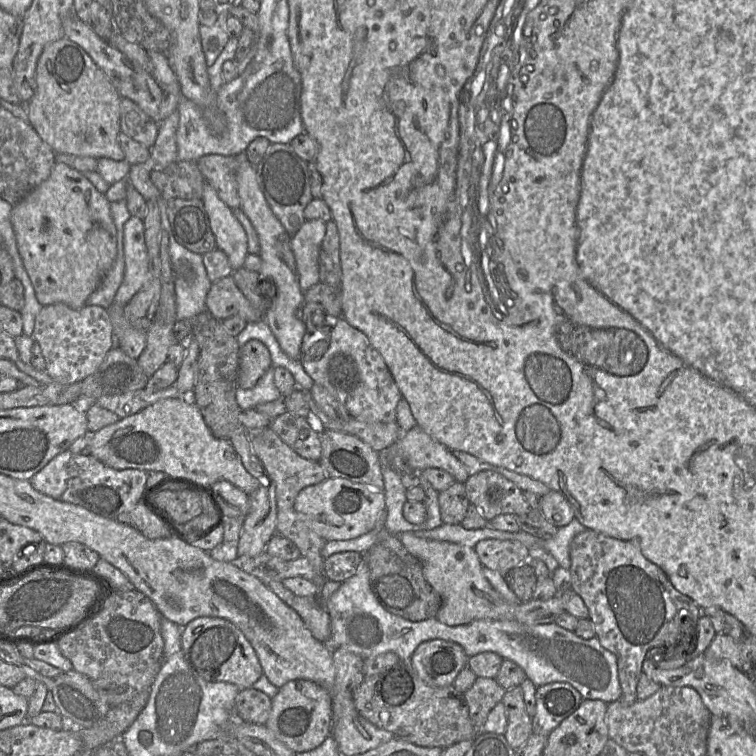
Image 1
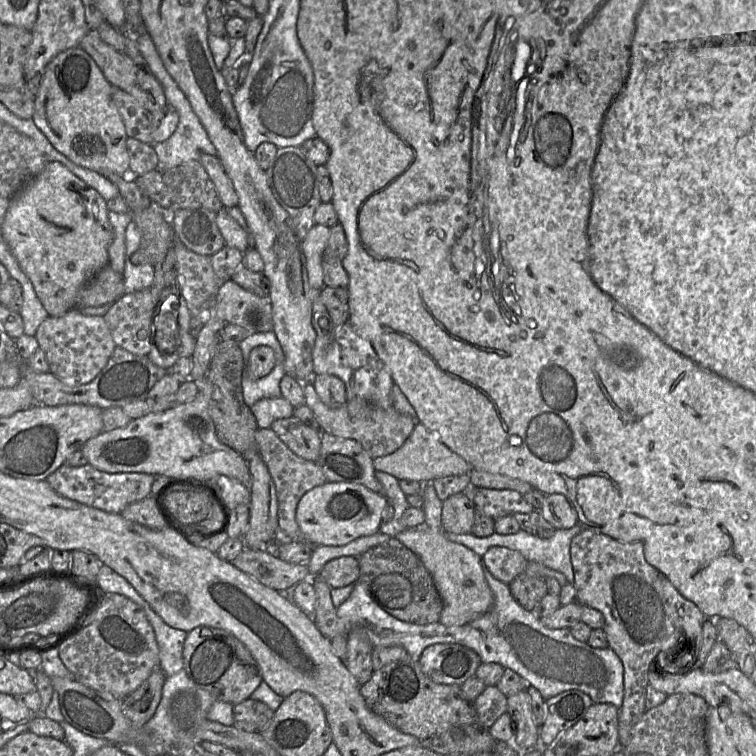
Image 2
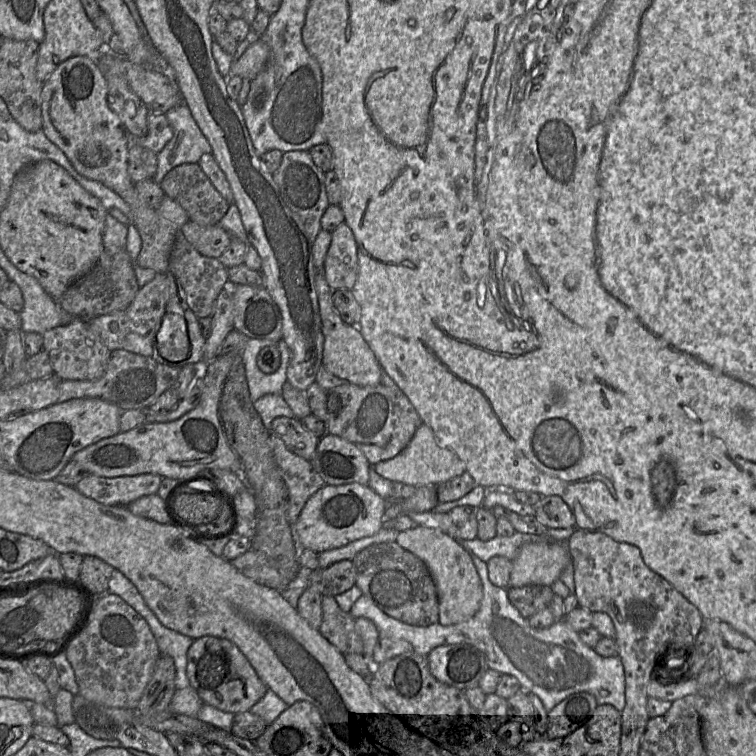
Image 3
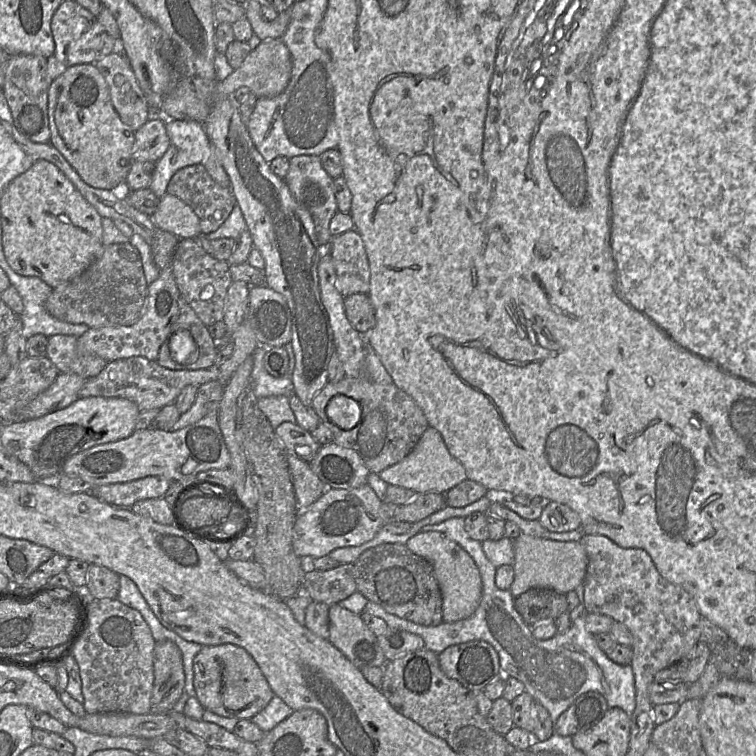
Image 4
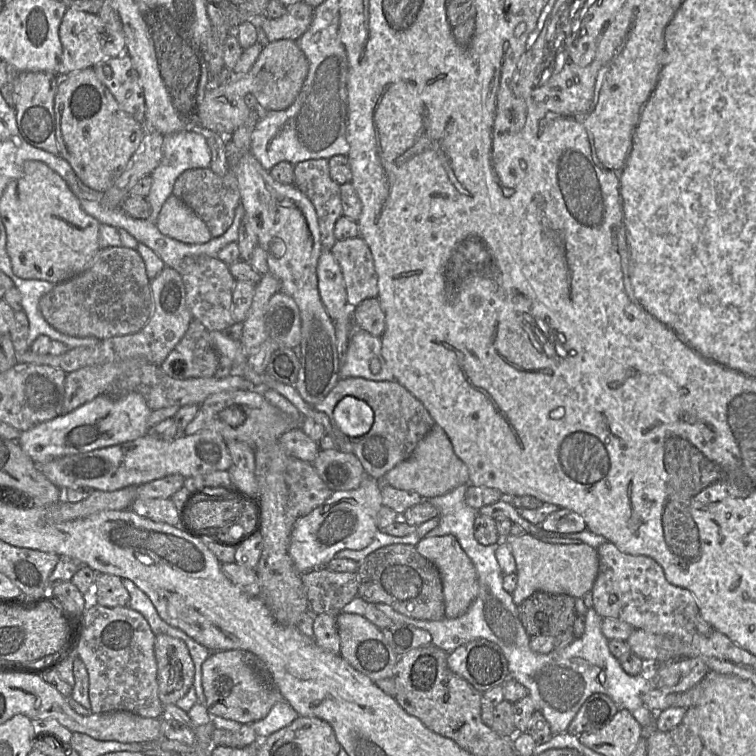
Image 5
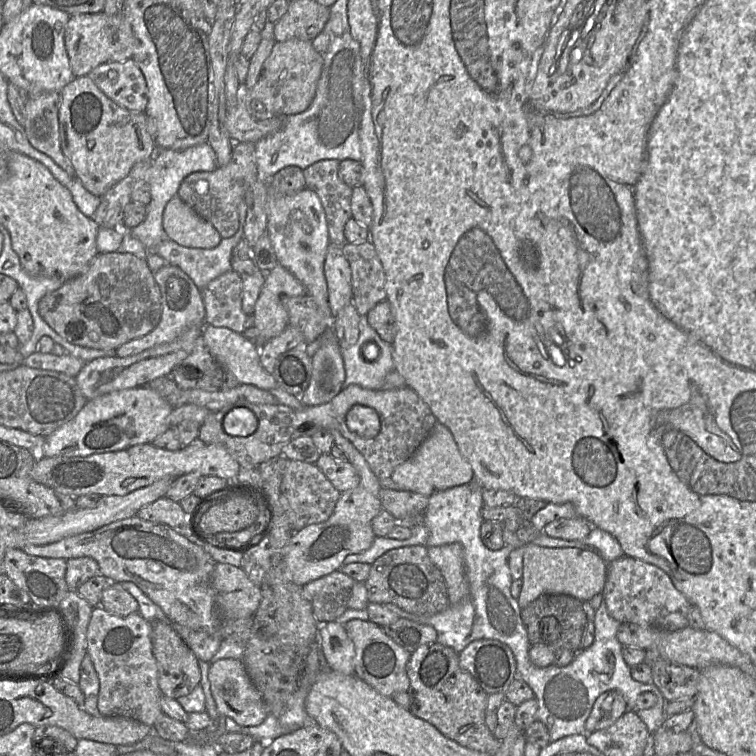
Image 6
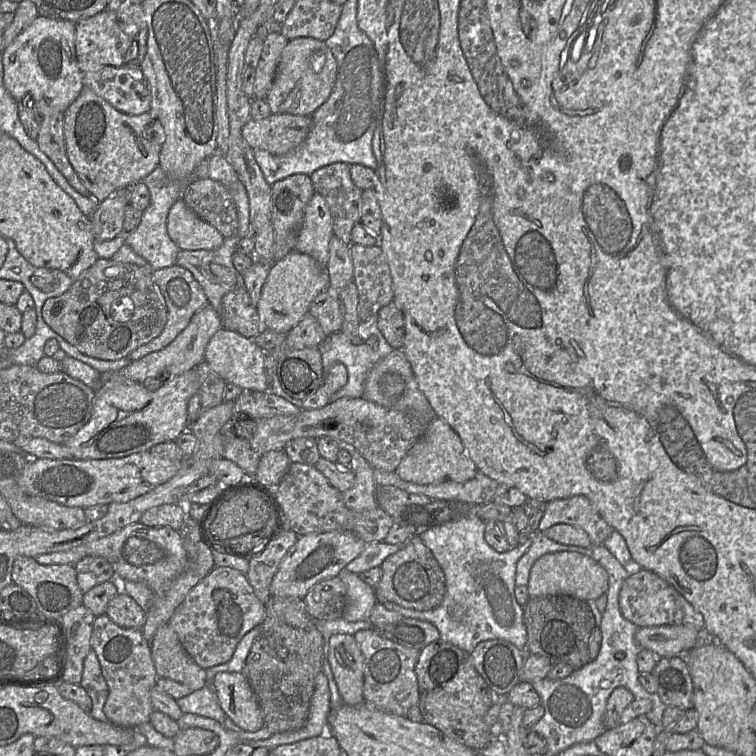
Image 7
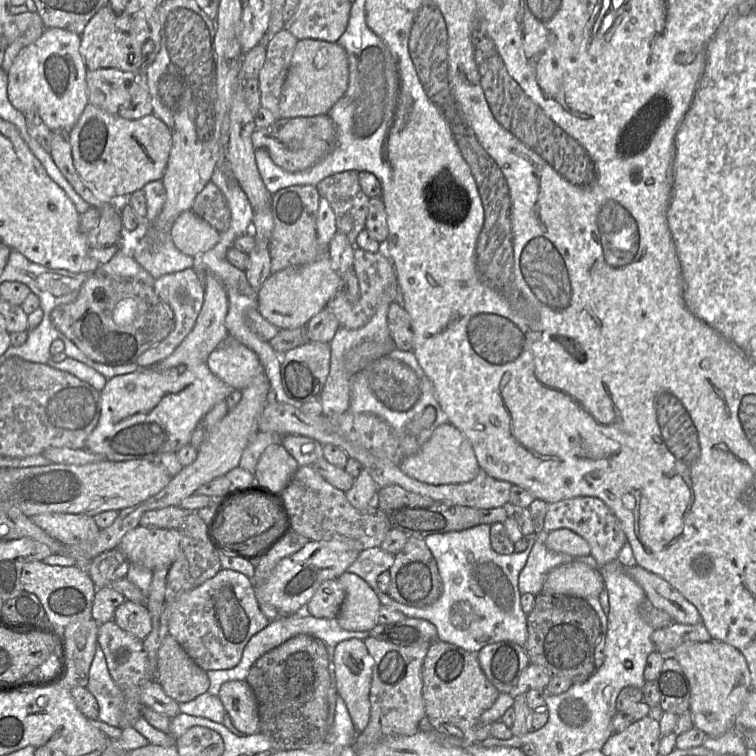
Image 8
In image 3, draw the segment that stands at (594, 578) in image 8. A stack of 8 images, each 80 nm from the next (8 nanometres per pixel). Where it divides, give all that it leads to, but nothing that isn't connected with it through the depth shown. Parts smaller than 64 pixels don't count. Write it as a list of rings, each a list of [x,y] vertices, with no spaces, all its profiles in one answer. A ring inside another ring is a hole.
[[[531,542],[521,546],[513,560],[509,587],[552,586],[571,562],[566,543]]]

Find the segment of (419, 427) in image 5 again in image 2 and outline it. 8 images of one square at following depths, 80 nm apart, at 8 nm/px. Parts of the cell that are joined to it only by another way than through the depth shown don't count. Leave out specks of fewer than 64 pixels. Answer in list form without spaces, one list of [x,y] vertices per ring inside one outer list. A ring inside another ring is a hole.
[[[312,382],[303,383],[303,390],[306,404],[313,412],[321,432],[359,442],[373,459],[395,452],[411,435],[416,425],[414,419],[399,413],[393,406],[382,408],[363,398],[350,398],[344,405],[330,408],[321,401]]]

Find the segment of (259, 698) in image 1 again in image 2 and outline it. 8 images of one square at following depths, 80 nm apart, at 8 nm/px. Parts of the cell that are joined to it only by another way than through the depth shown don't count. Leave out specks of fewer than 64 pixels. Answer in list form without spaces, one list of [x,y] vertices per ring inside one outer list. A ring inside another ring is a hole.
[[[250,697],[234,705],[234,726],[246,732],[262,732],[273,715],[267,704]]]

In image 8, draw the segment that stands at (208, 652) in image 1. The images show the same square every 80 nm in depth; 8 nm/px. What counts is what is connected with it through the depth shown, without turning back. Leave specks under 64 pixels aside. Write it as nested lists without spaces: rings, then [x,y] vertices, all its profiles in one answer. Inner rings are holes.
[[[246,681],[225,682],[219,690],[218,697],[233,725],[240,732],[253,735],[260,731],[257,701]]]

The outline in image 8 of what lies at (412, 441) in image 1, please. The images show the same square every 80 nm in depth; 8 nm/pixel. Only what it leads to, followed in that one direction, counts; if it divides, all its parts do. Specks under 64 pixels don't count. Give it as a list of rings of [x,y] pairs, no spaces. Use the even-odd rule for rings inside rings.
[[[450,423],[438,426],[414,455],[405,457],[401,470],[411,478],[431,485],[459,484],[473,480],[480,471],[475,452],[466,436]]]

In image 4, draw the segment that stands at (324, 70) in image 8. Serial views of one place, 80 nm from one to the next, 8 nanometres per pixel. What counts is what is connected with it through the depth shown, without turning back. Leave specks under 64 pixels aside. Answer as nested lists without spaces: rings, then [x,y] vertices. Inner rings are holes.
[[[281,39],[262,40],[243,61],[242,65],[235,69],[227,78],[241,80],[239,85],[247,86],[257,98],[272,98],[281,94],[287,87],[292,71],[292,58],[289,49]]]

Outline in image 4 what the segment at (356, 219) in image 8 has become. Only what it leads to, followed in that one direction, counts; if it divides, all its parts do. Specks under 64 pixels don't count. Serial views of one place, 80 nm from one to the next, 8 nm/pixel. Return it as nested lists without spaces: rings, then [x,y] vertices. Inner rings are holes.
[[[299,155],[290,158],[289,163],[289,171],[283,180],[296,201],[310,212],[318,243],[321,246],[327,245],[333,238],[329,229],[330,221],[339,211],[335,197],[334,181],[324,170],[319,156]]]

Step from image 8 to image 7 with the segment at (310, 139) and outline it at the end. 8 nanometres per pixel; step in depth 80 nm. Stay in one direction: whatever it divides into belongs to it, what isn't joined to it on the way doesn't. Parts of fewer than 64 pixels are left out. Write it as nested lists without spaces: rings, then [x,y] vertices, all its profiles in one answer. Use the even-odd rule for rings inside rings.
[[[271,114],[262,120],[251,119],[243,127],[242,135],[252,149],[284,155],[305,141],[311,126],[311,116]]]

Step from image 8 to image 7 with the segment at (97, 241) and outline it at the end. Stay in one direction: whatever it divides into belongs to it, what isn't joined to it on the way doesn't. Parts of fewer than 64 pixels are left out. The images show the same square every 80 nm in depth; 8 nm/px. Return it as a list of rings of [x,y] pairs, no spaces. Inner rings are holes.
[[[131,187],[122,188],[97,204],[90,219],[93,225],[94,241],[114,239],[123,230],[124,210],[130,204]]]

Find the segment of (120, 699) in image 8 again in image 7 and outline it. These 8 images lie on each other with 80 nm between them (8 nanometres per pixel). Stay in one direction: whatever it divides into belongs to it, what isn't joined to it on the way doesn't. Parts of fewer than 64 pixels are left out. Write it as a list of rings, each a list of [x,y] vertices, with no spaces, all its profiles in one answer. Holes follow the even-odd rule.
[[[90,650],[84,660],[80,684],[92,700],[90,715],[99,721],[109,721],[104,713],[104,704],[108,697],[108,685],[101,672],[101,666],[95,651]]]

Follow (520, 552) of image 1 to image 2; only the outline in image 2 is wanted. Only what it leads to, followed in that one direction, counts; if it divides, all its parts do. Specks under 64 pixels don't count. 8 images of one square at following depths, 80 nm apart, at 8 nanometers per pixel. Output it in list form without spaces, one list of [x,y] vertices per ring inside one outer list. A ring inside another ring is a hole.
[[[492,546],[481,557],[490,573],[507,585],[525,571],[528,561],[516,550],[503,546]]]

